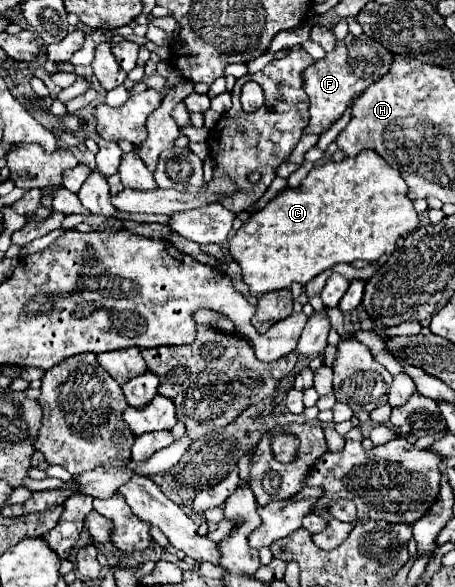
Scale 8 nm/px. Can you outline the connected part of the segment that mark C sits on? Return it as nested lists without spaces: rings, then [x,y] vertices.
[[[366,150],[356,158],[344,158],[342,162],[330,160],[324,166],[310,170],[298,188],[278,192],[276,198],[272,198],[262,210],[254,212],[230,240],[228,252],[234,262],[240,264],[244,282],[248,284],[252,296],[290,288],[292,282],[304,286],[338,262],[376,262],[382,256],[390,256],[396,248],[396,240],[410,234],[420,224],[406,190],[408,186],[402,176],[398,176],[398,170],[390,168],[390,164],[386,164],[386,160],[382,160],[376,152]]]

